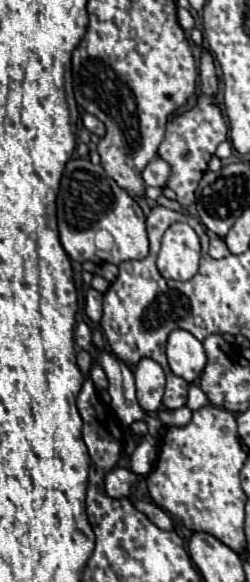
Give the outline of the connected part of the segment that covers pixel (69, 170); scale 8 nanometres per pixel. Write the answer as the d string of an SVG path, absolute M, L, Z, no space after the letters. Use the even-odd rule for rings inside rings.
M85 158L69 160L65 166L61 190L57 194L57 224L59 240L67 256L75 262L91 260L93 264L121 264L125 260L143 260L149 254L149 238L143 210L113 178L103 174L101 166L95 166L91 164L91 160ZM95 230L111 232L113 248L109 252L101 252L95 248Z

